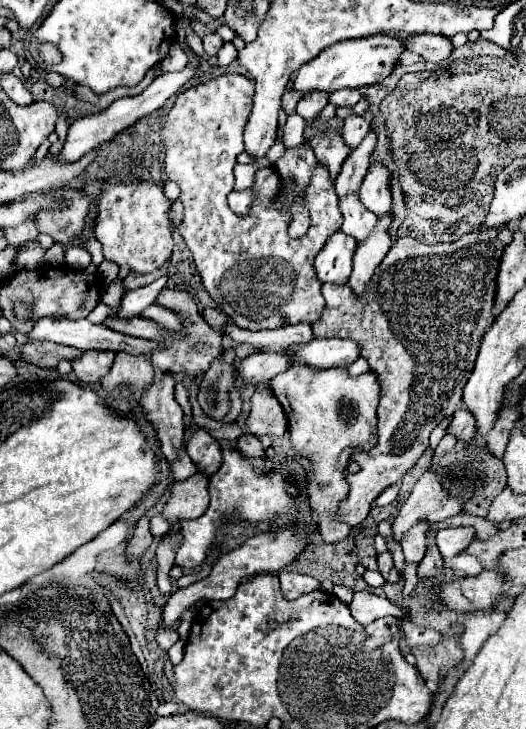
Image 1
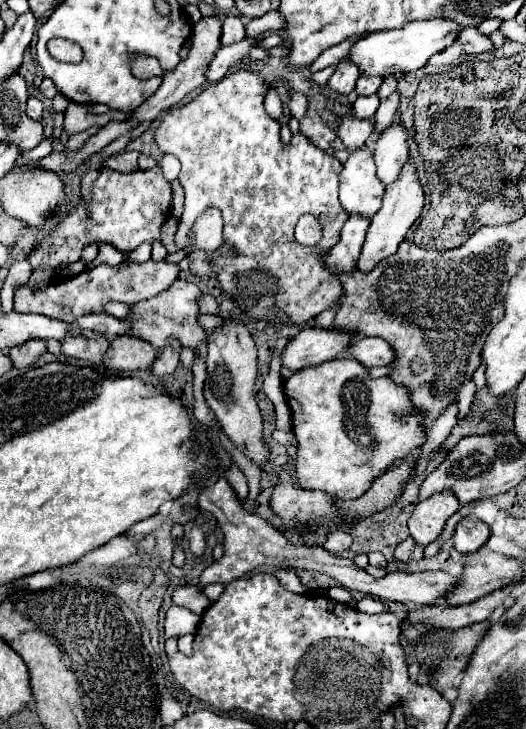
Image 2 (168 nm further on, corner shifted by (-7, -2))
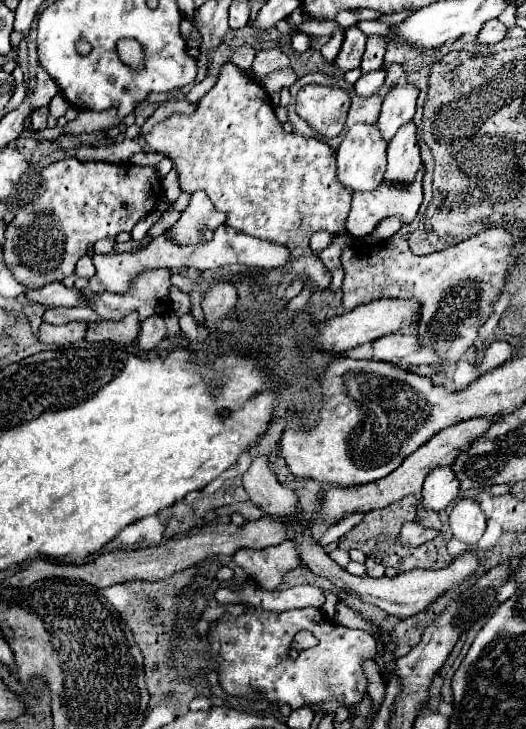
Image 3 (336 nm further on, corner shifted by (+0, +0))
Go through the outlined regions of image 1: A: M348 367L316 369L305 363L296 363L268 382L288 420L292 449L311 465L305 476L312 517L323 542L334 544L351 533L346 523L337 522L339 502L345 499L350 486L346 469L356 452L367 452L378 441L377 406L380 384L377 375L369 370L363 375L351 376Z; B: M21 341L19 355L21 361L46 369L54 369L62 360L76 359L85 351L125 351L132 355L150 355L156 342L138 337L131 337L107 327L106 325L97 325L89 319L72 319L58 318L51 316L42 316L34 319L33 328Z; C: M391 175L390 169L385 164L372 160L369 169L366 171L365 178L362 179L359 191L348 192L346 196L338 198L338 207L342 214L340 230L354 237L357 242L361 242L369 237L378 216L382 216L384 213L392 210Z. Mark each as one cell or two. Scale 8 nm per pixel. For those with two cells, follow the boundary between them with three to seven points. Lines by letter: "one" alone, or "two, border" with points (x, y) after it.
A: one
B: two, border (25, 340), (50, 340), (60, 344), (75, 346), (82, 351)
C: two, border (358, 192), (360, 201), (378, 215)

